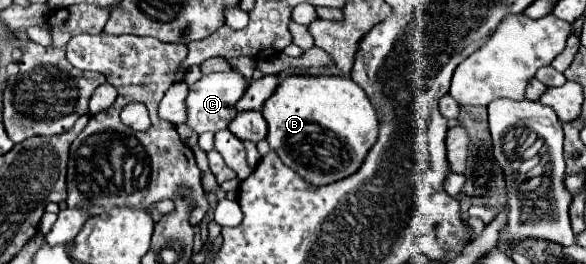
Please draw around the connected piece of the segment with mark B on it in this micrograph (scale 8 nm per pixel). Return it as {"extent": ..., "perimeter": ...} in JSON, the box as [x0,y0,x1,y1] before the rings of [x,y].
{"extent":[261,75,377,185],"perimeter":[[[287,75],[261,109],[267,121],[267,141],[279,159],[313,185],[327,185],[357,171],[369,147],[377,141],[377,113],[365,91],[349,77],[339,75]]]}

